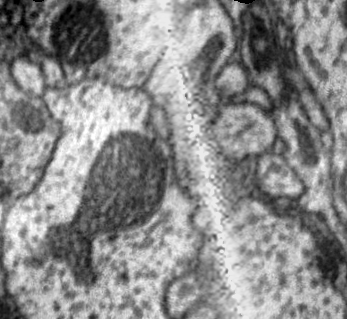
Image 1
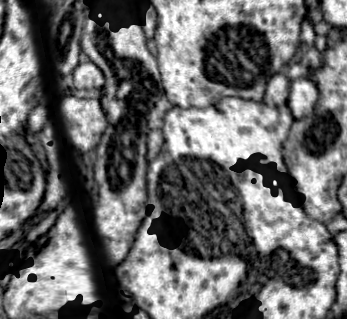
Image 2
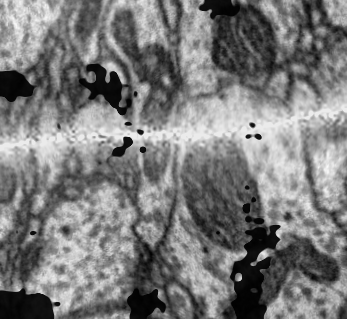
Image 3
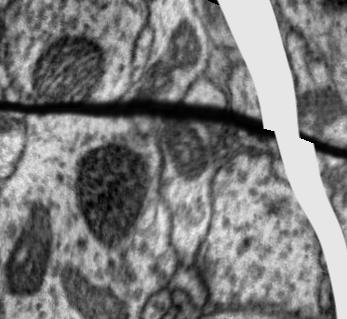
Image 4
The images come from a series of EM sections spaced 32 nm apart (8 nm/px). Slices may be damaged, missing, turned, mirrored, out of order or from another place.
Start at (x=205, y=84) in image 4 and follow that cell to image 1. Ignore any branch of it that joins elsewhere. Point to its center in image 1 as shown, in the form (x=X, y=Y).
(x=230, y=80)

